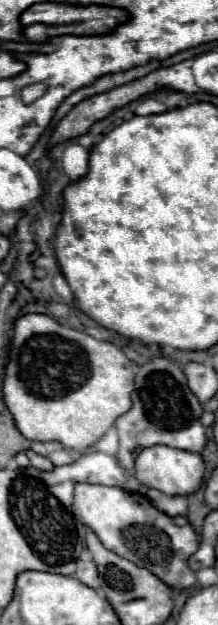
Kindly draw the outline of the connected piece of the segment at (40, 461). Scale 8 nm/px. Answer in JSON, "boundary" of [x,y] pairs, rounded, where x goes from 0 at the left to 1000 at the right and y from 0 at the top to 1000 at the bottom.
{"boundary":[[[124,718],[124,722],[115,722],[115,728],[133,731],[133,738],[142,738],[142,744],[151,744],[151,747],[170,747],[170,750],[188,750],[188,754],[234,754],[243,741],[234,741],[216,731],[170,728],[170,725],[161,725],[161,722],[142,722],[142,718]]]}

